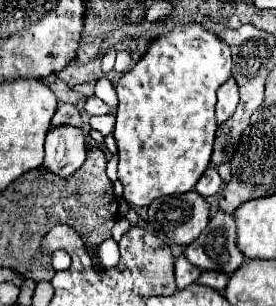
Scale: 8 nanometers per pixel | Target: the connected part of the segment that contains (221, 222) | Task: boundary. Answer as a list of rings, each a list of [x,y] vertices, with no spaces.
[[[217,211],[211,217],[211,233],[201,233],[183,253],[195,267],[213,269],[233,275],[243,263],[243,253],[235,245],[235,221],[233,215]]]

